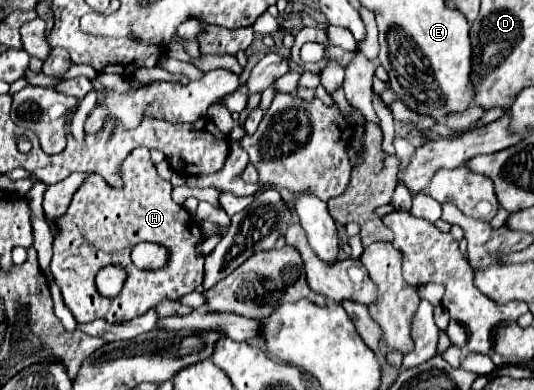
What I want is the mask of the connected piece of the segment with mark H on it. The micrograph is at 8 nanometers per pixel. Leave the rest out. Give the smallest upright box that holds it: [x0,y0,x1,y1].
[50,148,204,322]

